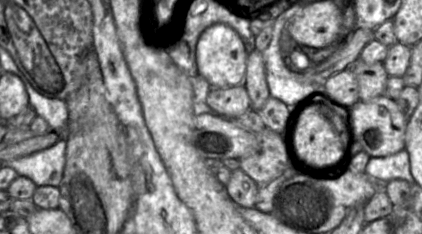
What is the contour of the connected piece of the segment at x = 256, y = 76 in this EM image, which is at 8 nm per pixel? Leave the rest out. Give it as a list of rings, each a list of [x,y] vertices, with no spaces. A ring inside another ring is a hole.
[[[253,50],[247,58],[244,86],[251,101],[251,109],[260,111],[270,97],[262,52]]]

